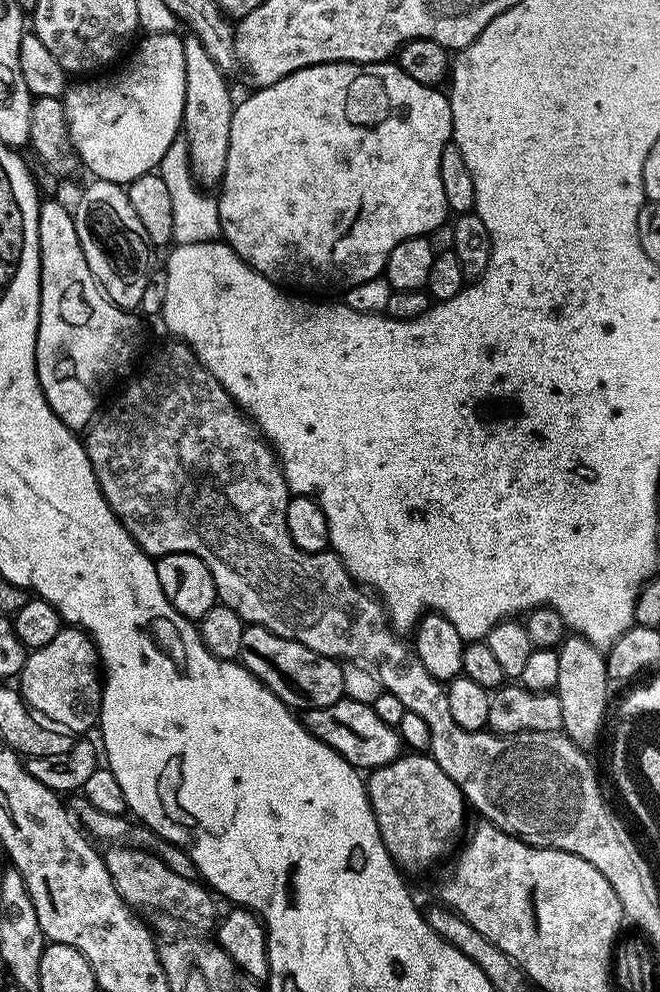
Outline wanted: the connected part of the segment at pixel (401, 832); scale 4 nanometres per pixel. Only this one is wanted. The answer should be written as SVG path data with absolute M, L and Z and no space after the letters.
M402 754L392 764L371 769L366 783L382 842L396 867L405 873L430 867L447 848L455 849L465 835L466 801L462 790L431 755Z

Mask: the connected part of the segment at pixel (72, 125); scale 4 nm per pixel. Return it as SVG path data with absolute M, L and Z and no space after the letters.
M176 32L148 34L143 38L145 40L137 46L136 53L127 57L128 65L121 72L113 76L81 79L84 80L81 84L73 83L62 97L72 151L79 156L81 165L89 168L95 179L109 180L121 186L161 167L159 164L163 162L164 155L181 135L184 122L186 54L183 39Z

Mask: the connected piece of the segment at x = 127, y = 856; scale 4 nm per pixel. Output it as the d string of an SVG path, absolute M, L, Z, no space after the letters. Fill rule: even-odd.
M108 846L105 849L102 855L106 870L110 870L110 878L129 908L133 910L140 910L140 907L153 908L154 911L165 912L166 915L173 916L178 923L189 924L192 928L209 927L208 929L211 929L213 927L214 917L217 915L215 904L217 901L203 883L180 878L172 873L158 857L141 848Z

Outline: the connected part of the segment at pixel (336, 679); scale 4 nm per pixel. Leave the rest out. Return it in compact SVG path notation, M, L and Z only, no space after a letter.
M257 624L245 627L238 660L293 710L334 706L334 702L345 699L345 669L337 661L302 646L302 642L282 638Z

